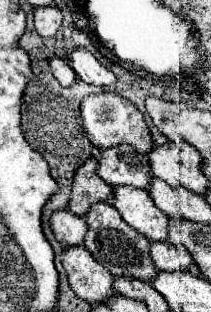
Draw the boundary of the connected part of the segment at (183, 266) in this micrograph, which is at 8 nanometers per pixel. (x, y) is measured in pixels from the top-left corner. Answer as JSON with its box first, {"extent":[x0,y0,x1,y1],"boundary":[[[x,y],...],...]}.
{"extent":[150,242,194,272],"boundary":[[[152,242],[150,252],[156,268],[164,272],[188,270],[194,264],[192,256],[188,256],[182,246],[174,246],[172,242]]]}

